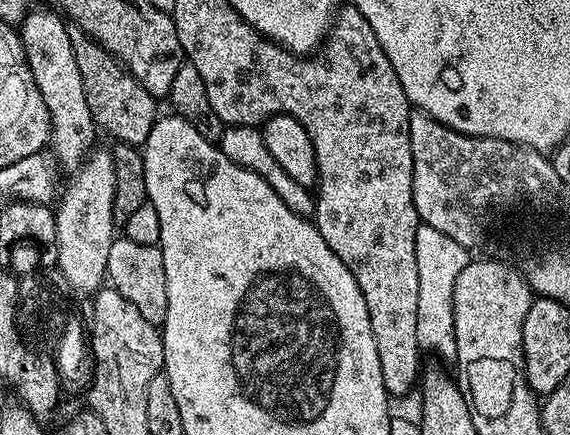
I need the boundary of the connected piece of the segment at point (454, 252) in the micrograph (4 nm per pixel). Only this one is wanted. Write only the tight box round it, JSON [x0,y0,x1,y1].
[414,224,470,359]

